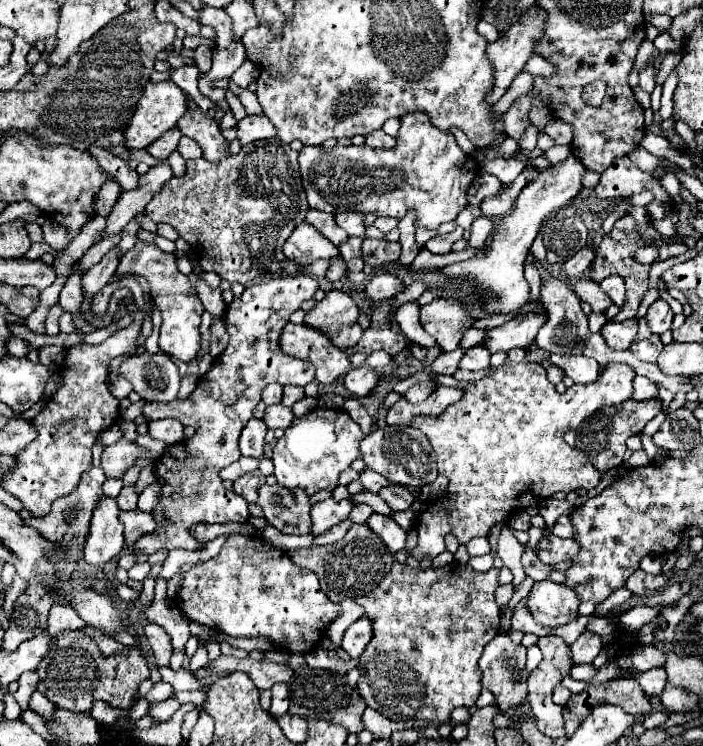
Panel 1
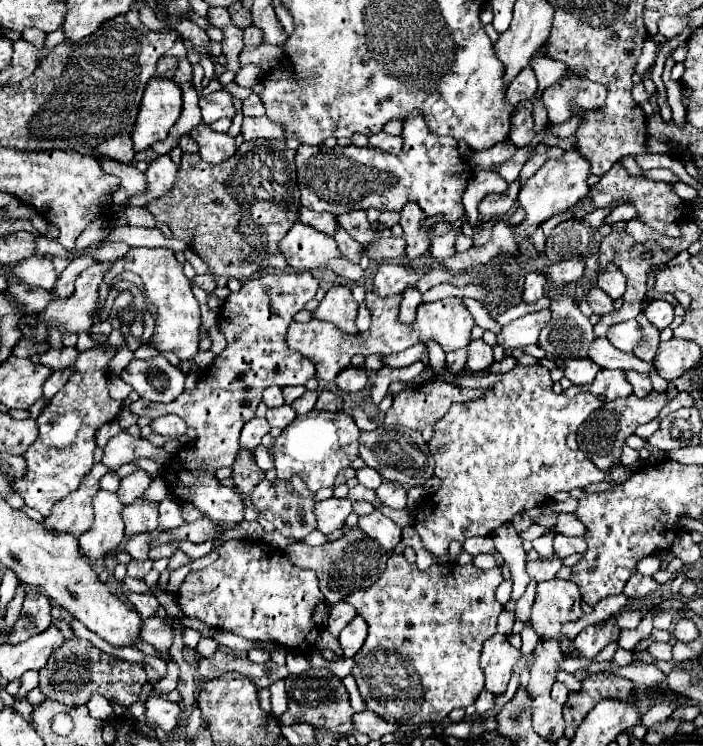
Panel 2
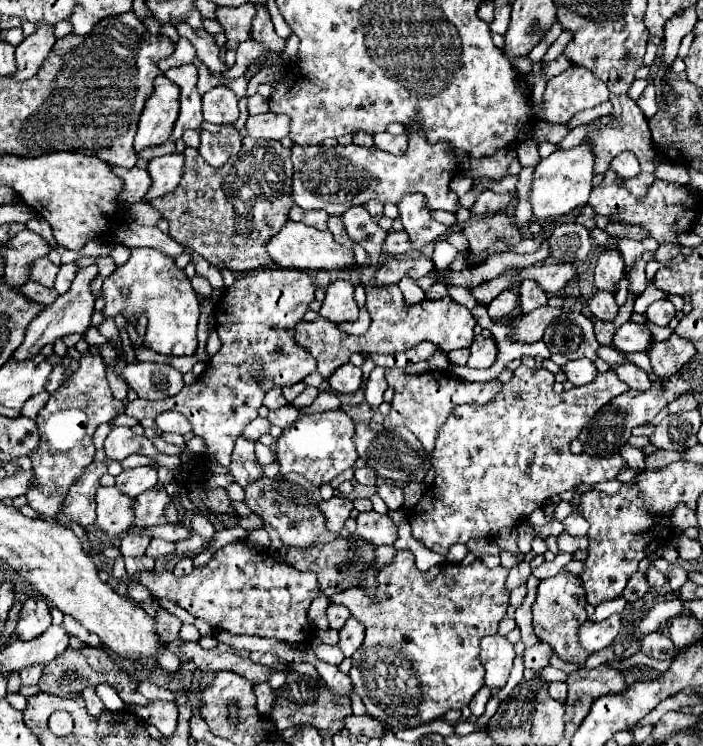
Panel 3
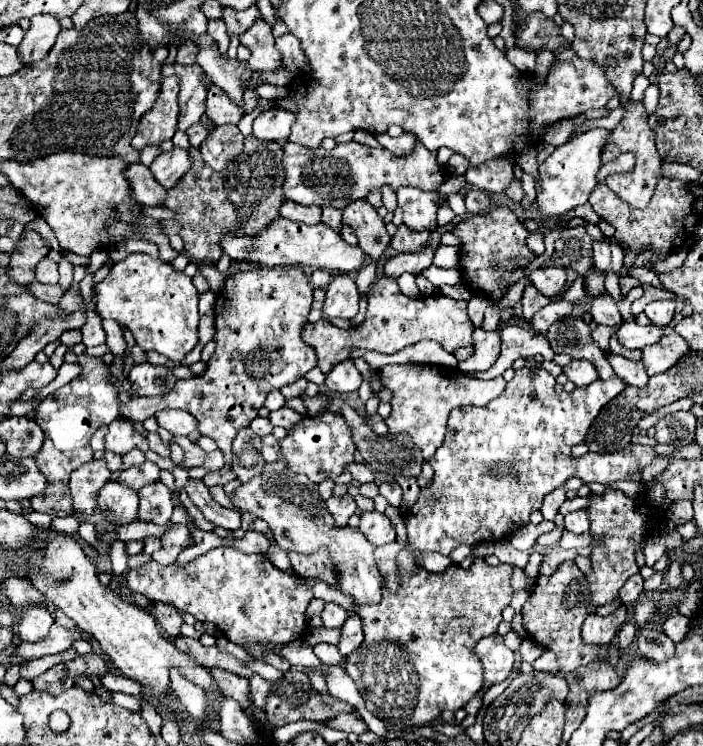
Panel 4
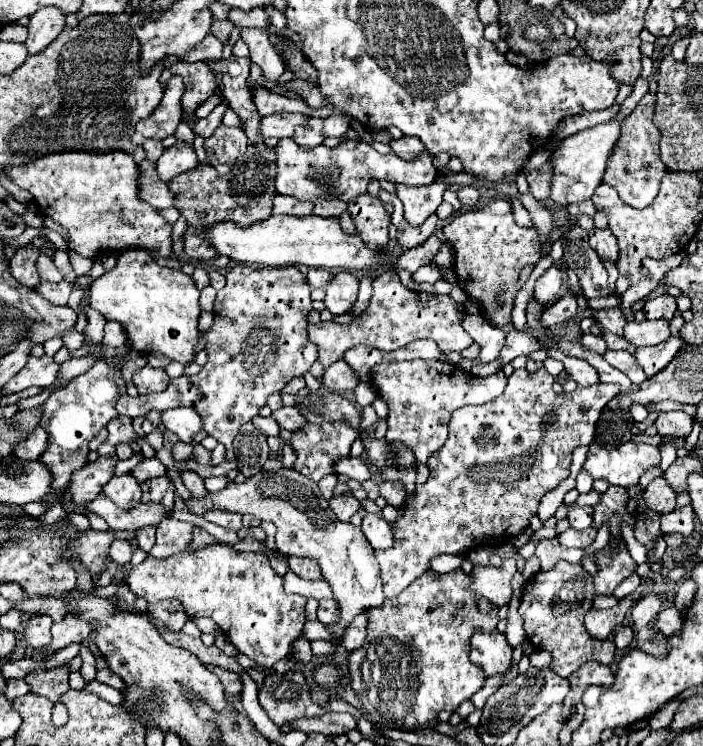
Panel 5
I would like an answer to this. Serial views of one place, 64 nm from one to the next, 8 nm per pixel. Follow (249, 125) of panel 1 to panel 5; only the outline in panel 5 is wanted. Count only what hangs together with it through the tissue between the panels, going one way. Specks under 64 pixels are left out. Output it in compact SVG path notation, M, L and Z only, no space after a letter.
M276 112L260 120L260 134L264 138L286 138L292 136L294 128L308 118L302 113Z

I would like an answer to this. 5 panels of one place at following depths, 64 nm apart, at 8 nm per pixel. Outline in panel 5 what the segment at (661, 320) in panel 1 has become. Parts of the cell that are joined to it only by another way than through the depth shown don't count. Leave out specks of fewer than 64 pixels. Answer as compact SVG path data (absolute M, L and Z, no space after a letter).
M662 294L662 296L656 296L652 300L646 302L644 306L644 314L648 320L672 320L674 318L674 312L676 312L676 300L668 294Z

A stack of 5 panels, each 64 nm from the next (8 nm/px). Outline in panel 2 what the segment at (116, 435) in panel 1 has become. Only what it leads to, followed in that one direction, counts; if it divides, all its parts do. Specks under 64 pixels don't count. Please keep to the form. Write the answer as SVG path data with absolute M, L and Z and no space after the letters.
M116 421L104 424L96 434L96 445L104 448L107 442L121 431L120 426Z

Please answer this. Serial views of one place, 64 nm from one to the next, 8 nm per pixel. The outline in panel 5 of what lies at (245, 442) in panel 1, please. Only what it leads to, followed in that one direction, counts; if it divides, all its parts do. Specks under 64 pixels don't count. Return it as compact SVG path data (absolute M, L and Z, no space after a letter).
M256 416L254 420L252 420L252 424L254 424L254 428L258 430L258 432L262 432L264 436L278 436L278 430L280 430L280 426L268 416L268 418L262 418L262 416Z

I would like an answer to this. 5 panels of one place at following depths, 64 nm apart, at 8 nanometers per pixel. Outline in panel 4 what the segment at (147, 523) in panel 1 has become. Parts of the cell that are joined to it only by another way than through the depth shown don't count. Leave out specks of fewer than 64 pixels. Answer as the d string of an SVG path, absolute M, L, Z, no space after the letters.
M148 484L148 488L138 492L140 496L140 508L138 508L138 520L142 522L154 522L154 524L168 524L172 516L172 496L170 490L162 484Z

